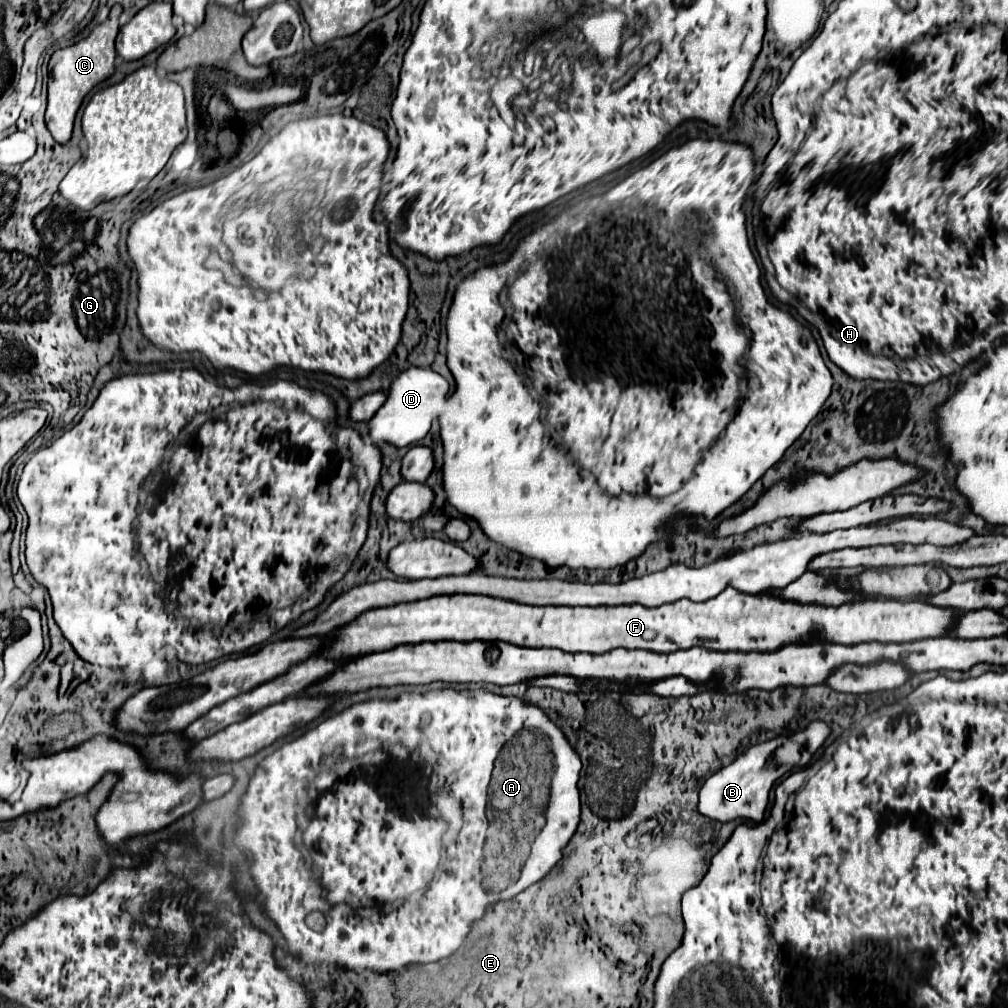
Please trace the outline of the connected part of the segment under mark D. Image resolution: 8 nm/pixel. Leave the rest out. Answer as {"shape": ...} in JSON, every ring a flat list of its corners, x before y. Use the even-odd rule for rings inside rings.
{"shape":[[409,367,401,375,397,375,387,391,387,401,379,407,373,419,367,421,369,435,375,443,389,443,393,447,407,447,411,443,421,441,429,429,433,419,437,417,437,409,449,391,449,383,435,373,433,369]]}

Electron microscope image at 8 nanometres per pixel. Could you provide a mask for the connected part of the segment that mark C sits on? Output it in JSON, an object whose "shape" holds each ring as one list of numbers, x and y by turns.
{"shape":[[113,5,109,17,103,23,99,23,91,31,89,37,81,39,75,45,55,51,49,61,51,73,49,73,49,105,45,111,45,125,57,143,67,143,71,139,75,113,77,113,83,97,97,83,111,77,115,71,115,55,117,55,115,53,115,37,119,31,119,15,121,15,121,5]]}

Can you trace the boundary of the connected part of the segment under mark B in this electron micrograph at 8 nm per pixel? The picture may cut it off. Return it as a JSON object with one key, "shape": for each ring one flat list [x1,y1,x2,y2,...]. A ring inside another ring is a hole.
{"shape":[[777,737,773,741,753,745,743,755,739,755,731,765,723,767,715,775,711,775,699,791,699,813,713,819,713,821,719,821,719,823,727,823,727,821,733,821,733,819,759,823,765,815,765,809,767,809,767,803,769,803,769,791,771,791,773,783,779,777,783,777,787,771,793,769,791,765,783,765,779,769,767,769,769,757,785,741,787,739]]}

